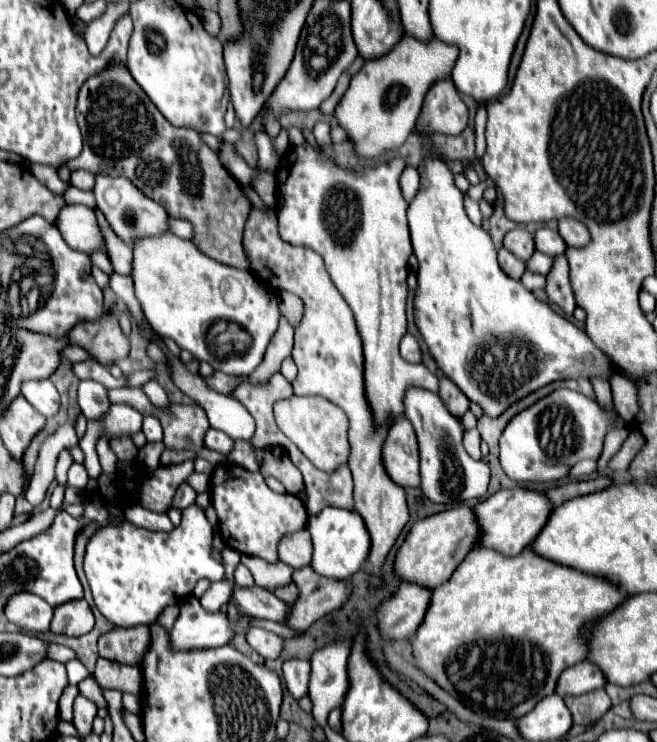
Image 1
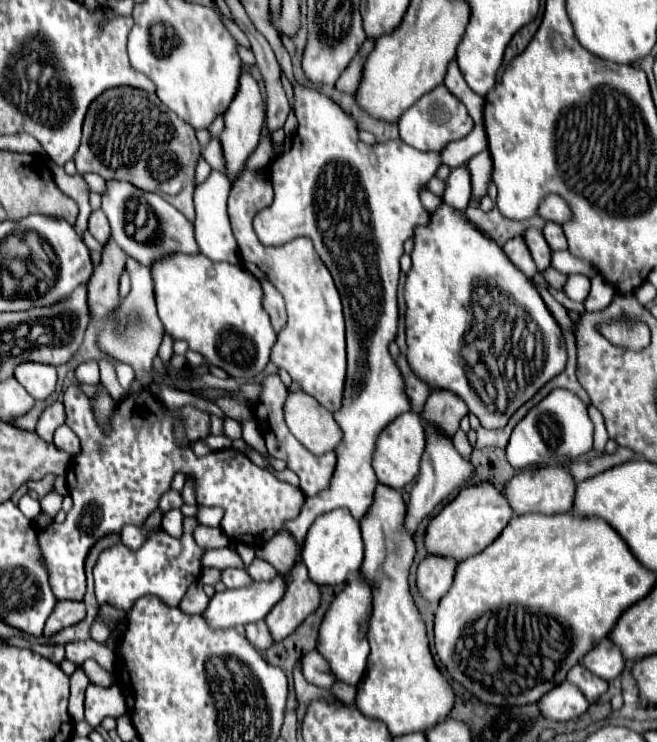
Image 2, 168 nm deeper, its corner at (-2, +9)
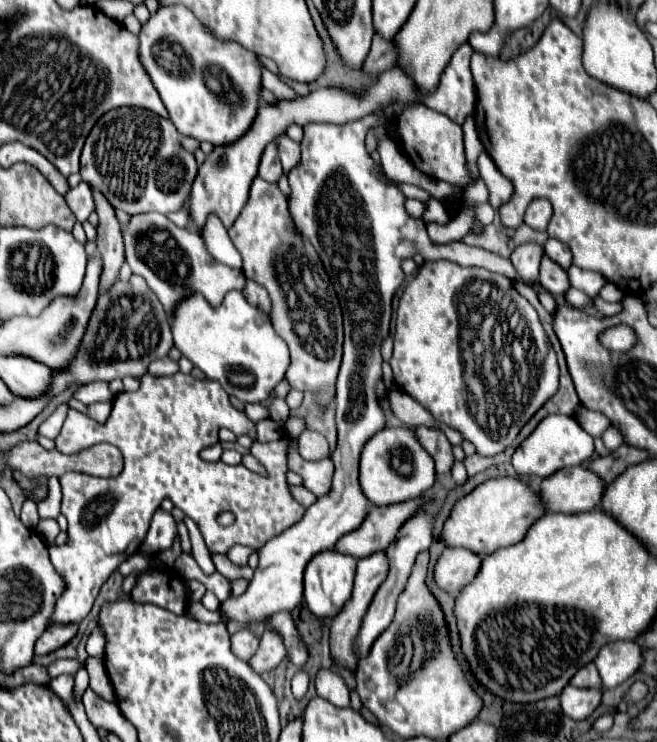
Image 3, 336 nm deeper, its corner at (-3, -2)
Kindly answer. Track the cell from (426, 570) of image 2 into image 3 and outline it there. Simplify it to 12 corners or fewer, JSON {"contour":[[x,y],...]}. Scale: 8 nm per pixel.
{"contour":[[445,548],[435,566],[439,588],[457,596],[477,576],[479,554]]}

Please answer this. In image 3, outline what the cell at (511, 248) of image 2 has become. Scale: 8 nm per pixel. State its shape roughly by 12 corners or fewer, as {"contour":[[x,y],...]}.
{"contour":[[535,242],[513,250],[511,262],[525,280],[539,278],[543,246]]}

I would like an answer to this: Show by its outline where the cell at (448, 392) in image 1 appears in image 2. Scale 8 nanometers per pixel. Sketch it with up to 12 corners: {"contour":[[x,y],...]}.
{"contour":[[436,389],[422,413],[446,435],[458,431],[468,415],[466,403],[452,391]]}

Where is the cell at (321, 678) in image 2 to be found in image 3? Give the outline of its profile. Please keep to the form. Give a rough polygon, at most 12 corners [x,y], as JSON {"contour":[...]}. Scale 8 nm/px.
{"contour":[[321,670],[315,688],[323,700],[349,706],[347,686],[333,670]]}

